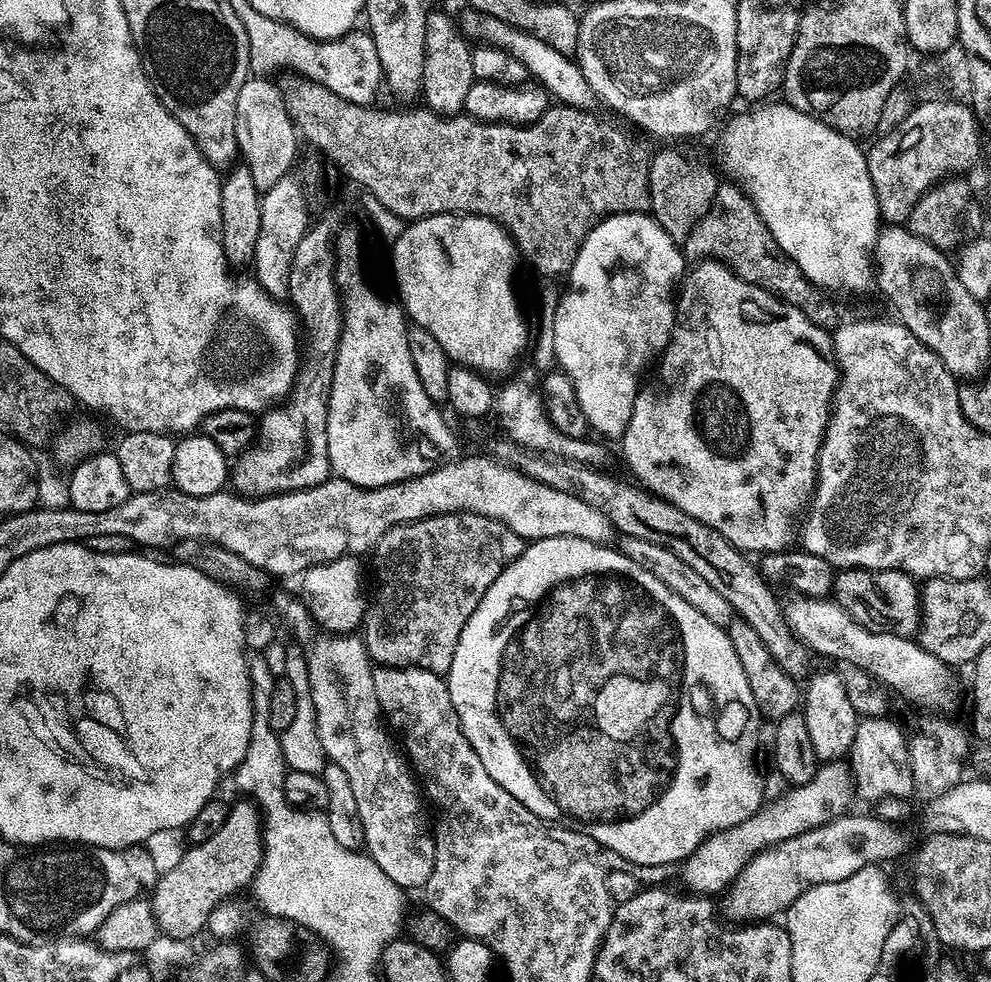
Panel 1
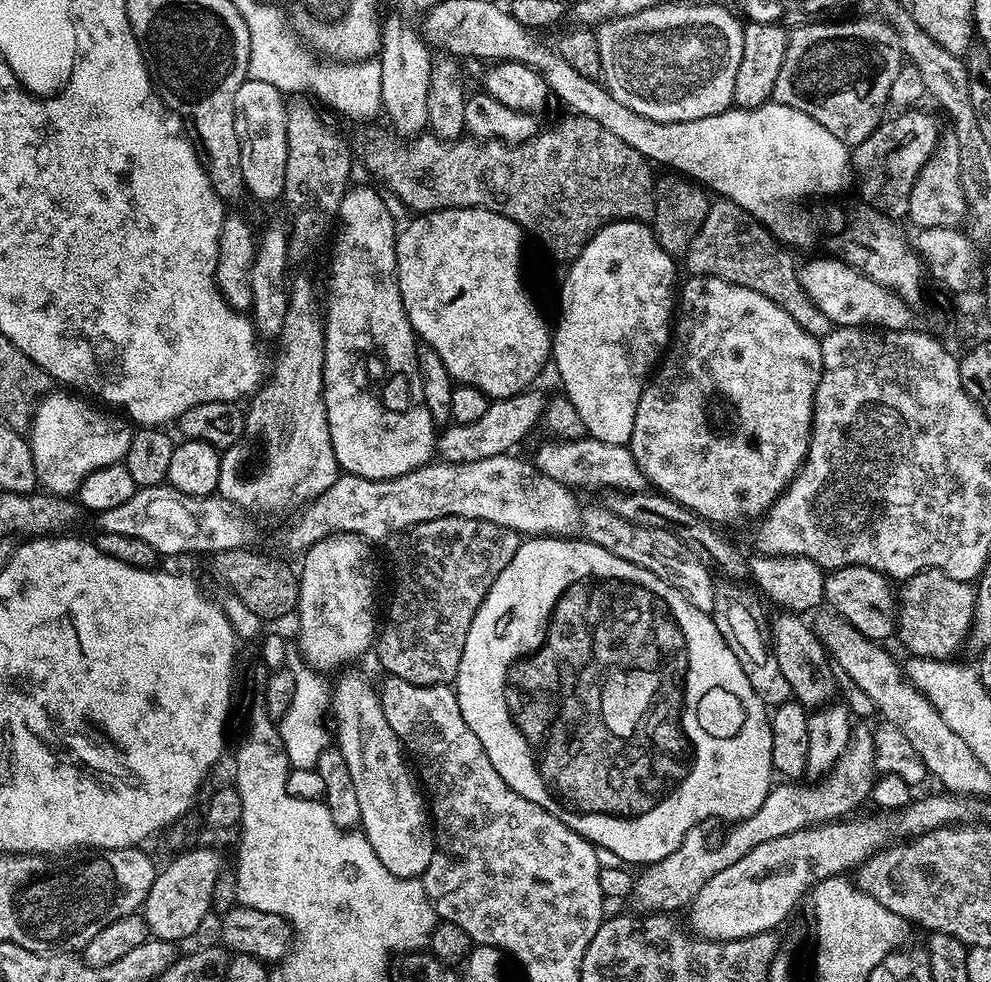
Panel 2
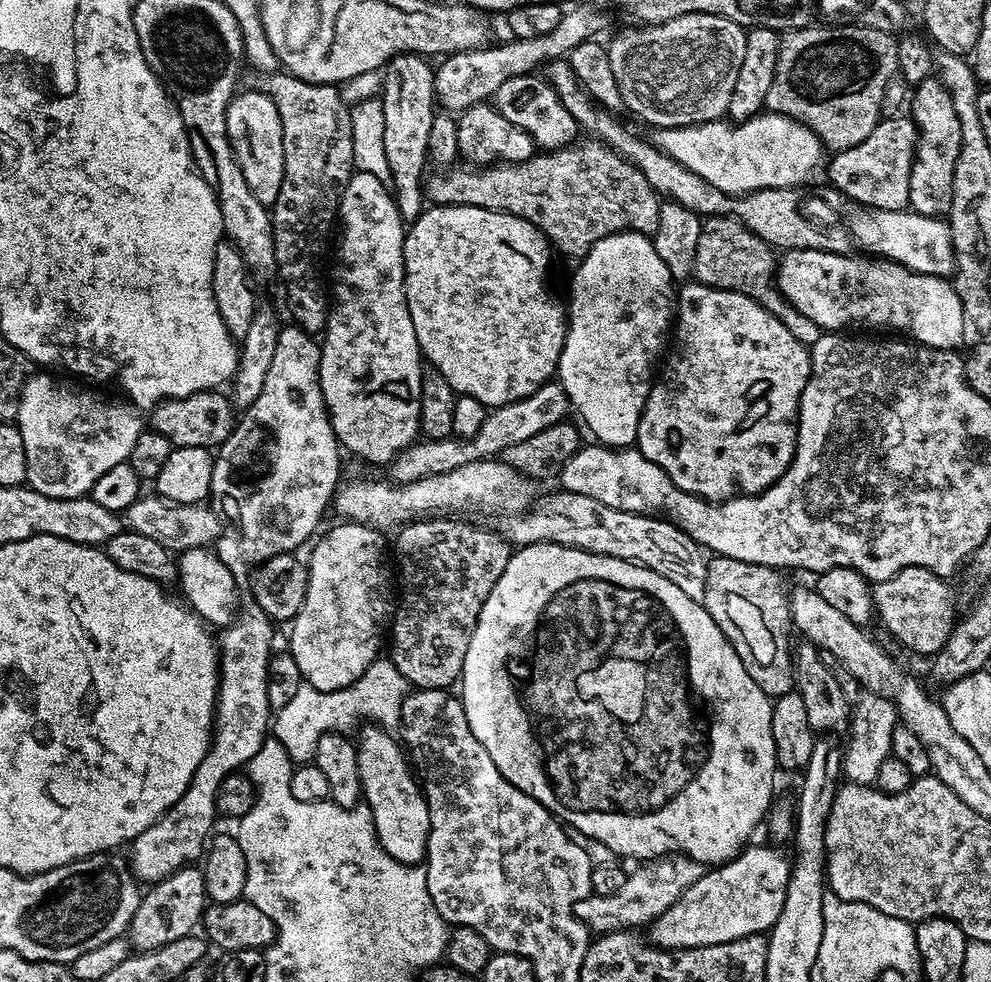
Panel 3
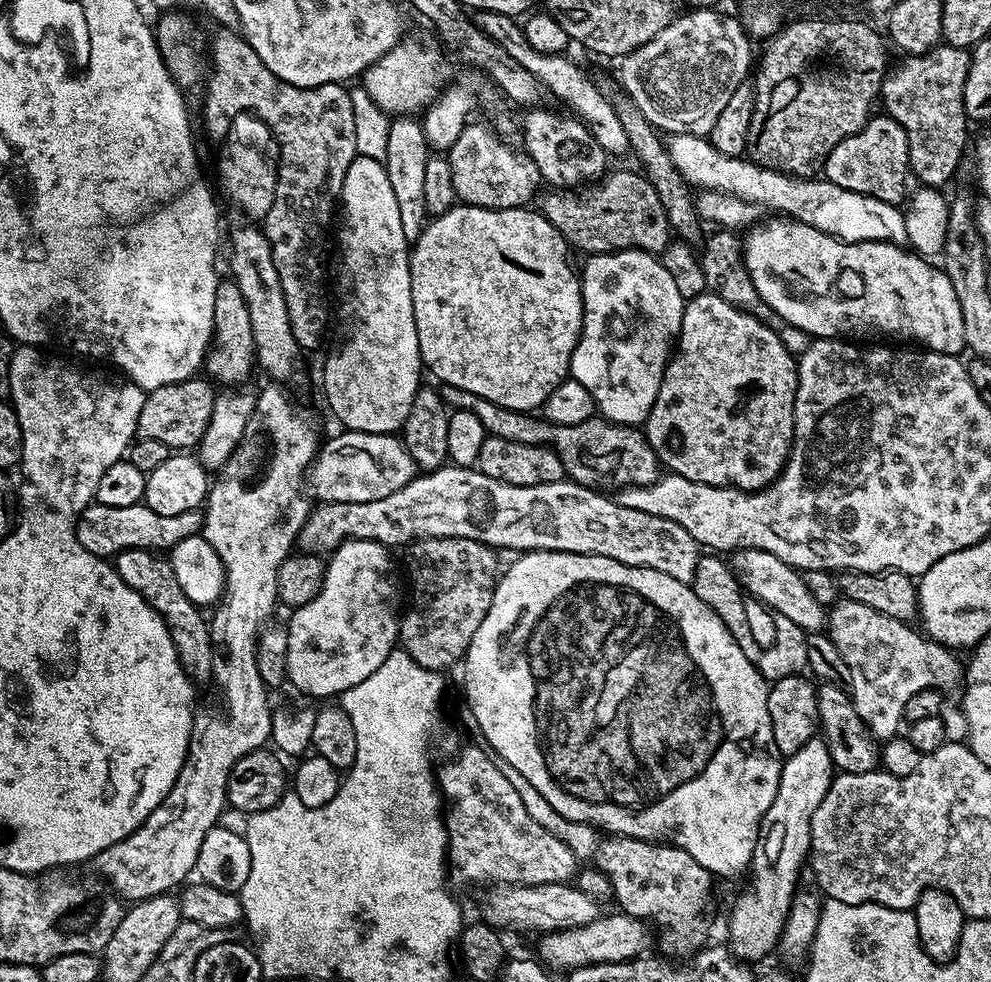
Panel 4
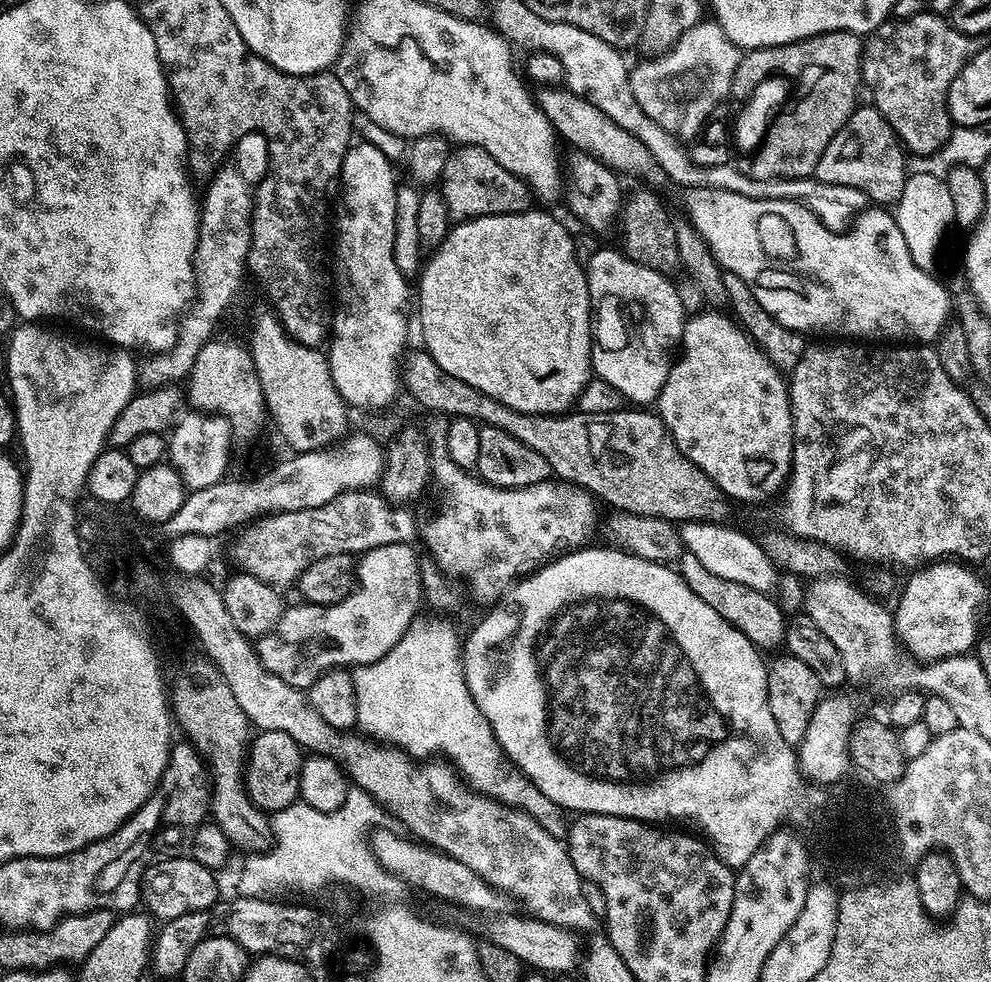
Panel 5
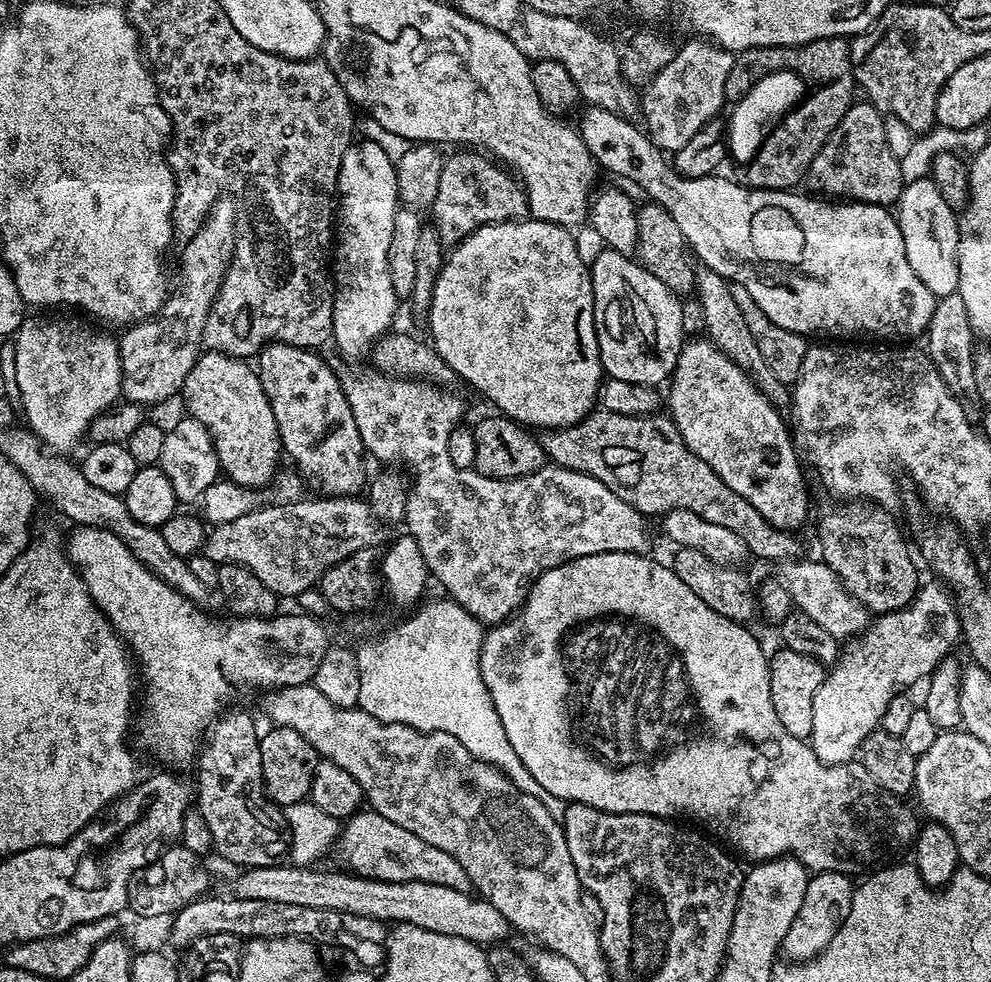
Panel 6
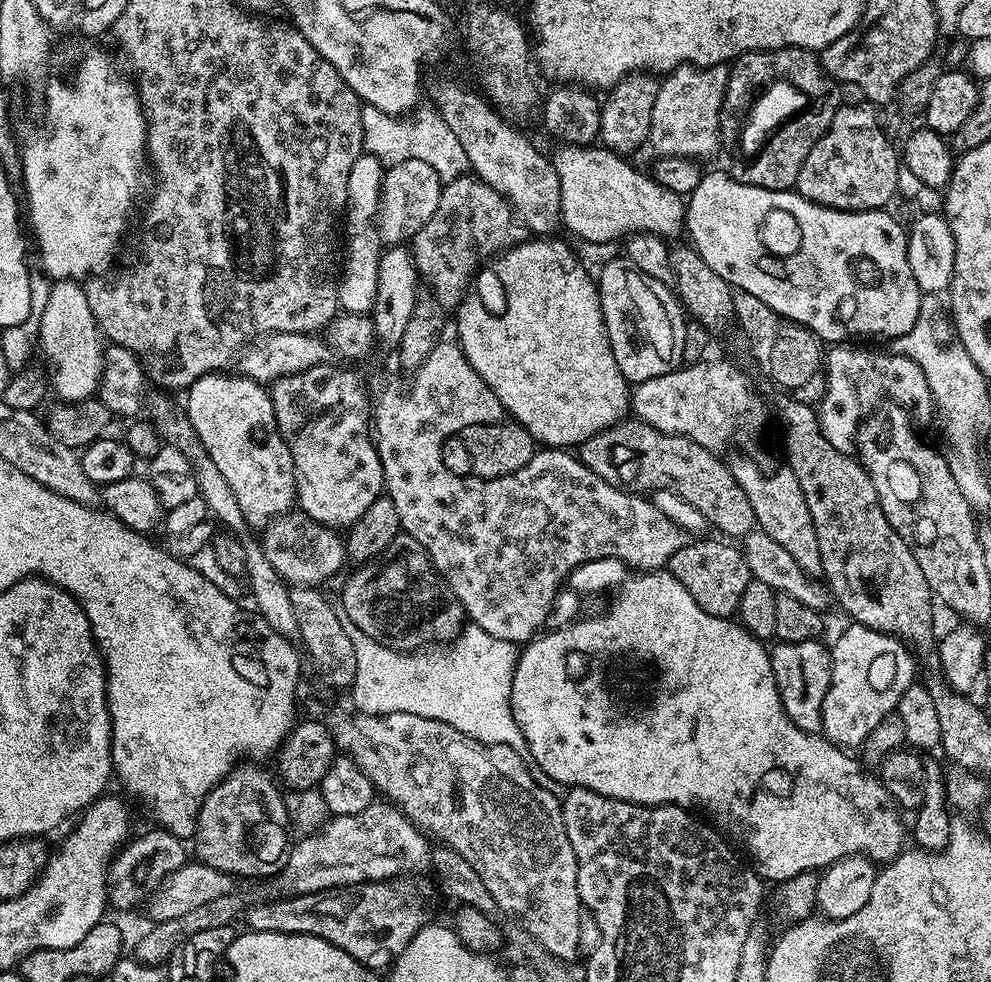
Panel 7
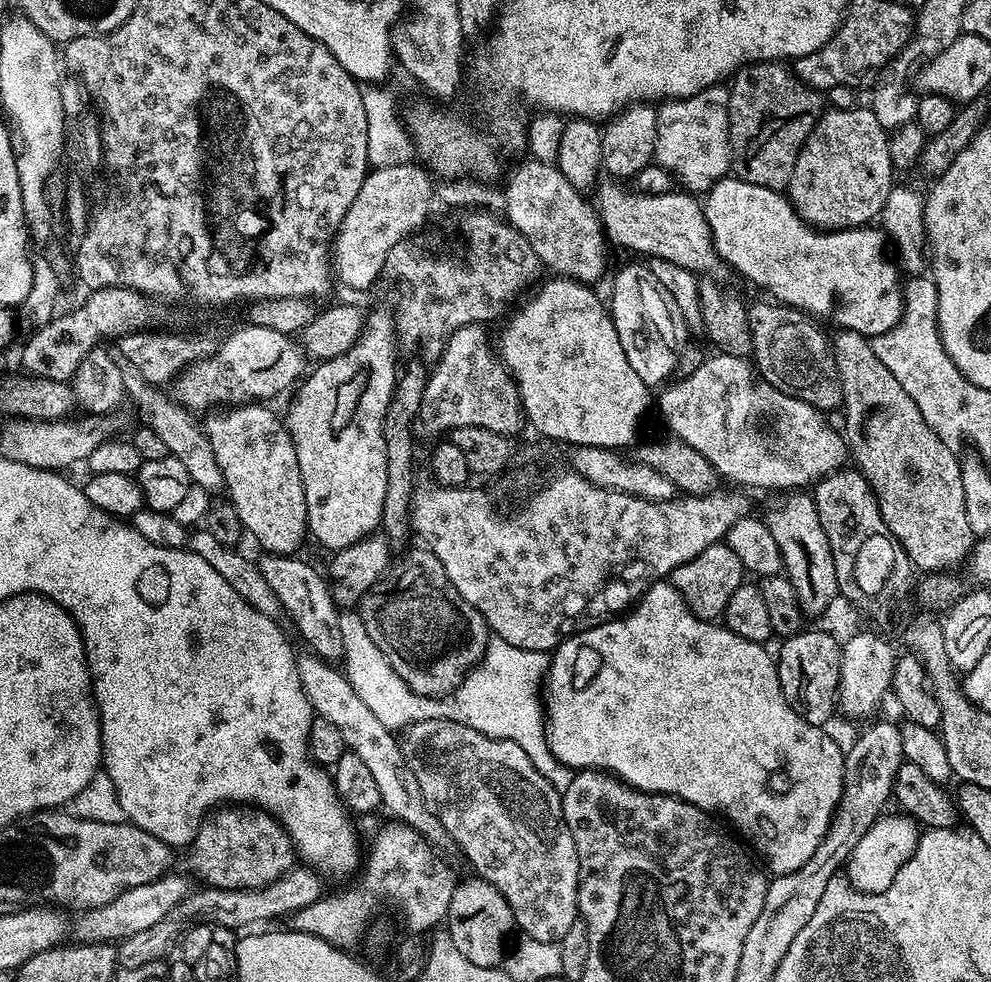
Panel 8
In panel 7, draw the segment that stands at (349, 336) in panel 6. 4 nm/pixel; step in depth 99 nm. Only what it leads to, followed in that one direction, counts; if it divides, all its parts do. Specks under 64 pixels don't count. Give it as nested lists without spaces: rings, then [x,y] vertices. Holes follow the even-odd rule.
[[[361,154],[354,162],[354,166],[350,166],[350,182],[346,182],[348,253],[345,256],[343,253],[342,271],[338,276],[339,307],[344,312],[368,314],[376,305],[378,262],[382,251],[378,217],[380,214],[380,191],[384,185],[385,171],[386,168],[380,164],[378,158],[369,154]]]

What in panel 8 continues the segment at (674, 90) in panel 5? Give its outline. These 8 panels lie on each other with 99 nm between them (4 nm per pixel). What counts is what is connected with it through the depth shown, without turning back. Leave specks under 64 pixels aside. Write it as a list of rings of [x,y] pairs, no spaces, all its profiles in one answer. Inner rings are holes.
[[[723,83],[711,84],[693,96],[669,100],[659,105],[658,142],[655,163],[672,175],[681,189],[704,194],[729,175],[734,164],[727,124],[728,88]]]

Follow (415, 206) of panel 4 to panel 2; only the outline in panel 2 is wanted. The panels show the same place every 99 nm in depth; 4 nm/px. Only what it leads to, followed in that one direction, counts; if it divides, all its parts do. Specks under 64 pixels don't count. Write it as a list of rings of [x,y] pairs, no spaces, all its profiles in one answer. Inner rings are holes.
[[[385,15],[378,59],[382,66],[383,115],[388,115],[389,122],[393,124],[391,127],[397,133],[408,136],[421,133],[428,128],[426,98],[430,95],[430,70],[434,59],[421,29],[400,16]]]

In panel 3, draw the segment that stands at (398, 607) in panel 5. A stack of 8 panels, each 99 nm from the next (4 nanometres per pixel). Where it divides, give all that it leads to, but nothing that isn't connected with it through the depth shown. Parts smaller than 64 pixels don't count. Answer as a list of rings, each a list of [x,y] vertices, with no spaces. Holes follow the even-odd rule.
[[[336,523],[340,524],[334,525],[324,537],[321,535],[311,545],[312,557],[306,560],[306,598],[302,602],[302,610],[298,610],[296,617],[290,621],[292,637],[288,640],[292,647],[289,648],[290,654],[294,662],[298,662],[301,681],[327,692],[349,688],[354,681],[362,678],[364,671],[381,655],[382,637],[394,612],[391,604],[392,580],[384,565],[384,540],[380,537],[383,535],[368,524]]]

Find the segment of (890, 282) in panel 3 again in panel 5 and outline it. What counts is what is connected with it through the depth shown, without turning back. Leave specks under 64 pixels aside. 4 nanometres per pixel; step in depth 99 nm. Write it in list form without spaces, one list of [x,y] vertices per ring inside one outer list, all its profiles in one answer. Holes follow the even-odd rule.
[[[693,188],[687,193],[688,196],[688,212],[687,217],[692,221],[692,225],[696,227],[698,232],[702,234],[702,238],[706,238],[706,242],[710,246],[710,250],[714,254],[714,258],[720,263],[724,272],[733,272],[738,274],[738,278],[742,278],[742,282],[746,282],[746,286],[750,286],[750,290],[754,294],[754,298],[758,298],[758,302],[762,302],[764,309],[772,315],[775,320],[782,322],[782,326],[786,326],[790,330],[801,334],[809,334],[808,332],[825,332],[825,337],[836,338],[841,332],[844,338],[864,338],[860,336],[877,336],[880,342],[900,342],[905,336],[905,341],[919,342],[921,345],[928,346],[940,339],[945,331],[944,323],[950,320],[950,292],[947,287],[944,288],[935,280],[931,271],[924,271],[919,268],[911,258],[910,249],[906,244],[905,238],[902,236],[902,230],[899,229],[895,215],[891,211],[885,210],[880,206],[872,206],[860,213],[854,221],[854,227],[847,232],[841,234],[832,232],[826,226],[822,226],[822,222],[808,208],[798,200],[758,200],[756,198],[746,198],[740,194],[734,194],[730,191],[718,190],[717,188]]]

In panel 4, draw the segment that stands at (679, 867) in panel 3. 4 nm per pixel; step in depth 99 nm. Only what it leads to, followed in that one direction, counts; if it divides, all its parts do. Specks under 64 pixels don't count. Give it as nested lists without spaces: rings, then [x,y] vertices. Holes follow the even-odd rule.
[[[571,883],[563,884],[498,884],[487,889],[484,896],[483,923],[497,930],[526,928],[538,934],[561,932],[563,928],[577,928],[594,922],[602,915],[602,905],[582,894]]]

